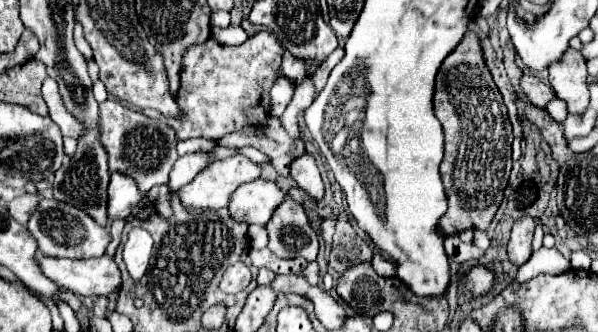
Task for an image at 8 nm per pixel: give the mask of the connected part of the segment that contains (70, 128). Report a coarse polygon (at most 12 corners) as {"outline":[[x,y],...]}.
{"outline":[[46,78],[42,94],[62,136],[80,140],[82,120],[66,110],[56,80]]}

